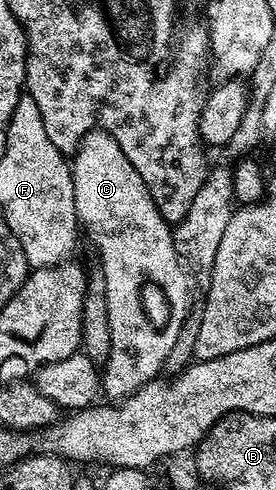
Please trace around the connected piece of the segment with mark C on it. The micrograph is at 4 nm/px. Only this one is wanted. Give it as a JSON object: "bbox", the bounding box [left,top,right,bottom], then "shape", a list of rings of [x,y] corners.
{"bbox":[70,130,192,402],"shape":[[[99,130],[87,132],[71,157],[70,167],[76,218],[96,243],[100,251],[98,260],[106,276],[112,350],[102,370],[102,392],[109,401],[119,402],[135,396],[145,384],[153,383],[160,371],[165,371],[170,350],[174,350],[174,342],[178,342],[178,330],[182,330],[182,322],[186,322],[186,314],[192,309],[192,292],[174,250],[173,229],[162,218],[146,182],[142,182],[138,170],[130,166],[130,158],[122,154],[122,146],[118,146],[114,137]]]}

